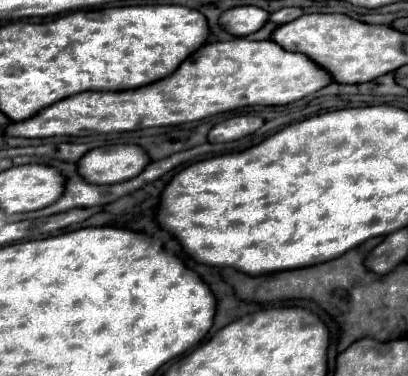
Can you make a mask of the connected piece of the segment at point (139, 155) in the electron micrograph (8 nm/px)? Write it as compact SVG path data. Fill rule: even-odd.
M114 144L86 152L78 160L78 170L96 184L112 184L134 178L150 164L148 154L136 144Z

